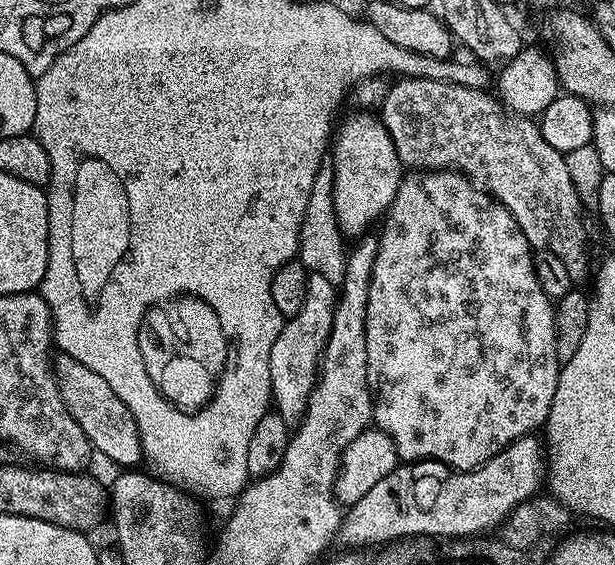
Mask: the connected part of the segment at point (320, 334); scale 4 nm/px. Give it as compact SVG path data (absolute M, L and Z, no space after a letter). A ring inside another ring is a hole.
M308 273L305 283L305 301L297 315L286 318L273 351L269 351L269 375L274 412L280 413L289 423L295 423L307 411L307 400L319 371L323 345L329 339L333 325L337 287L323 275Z

